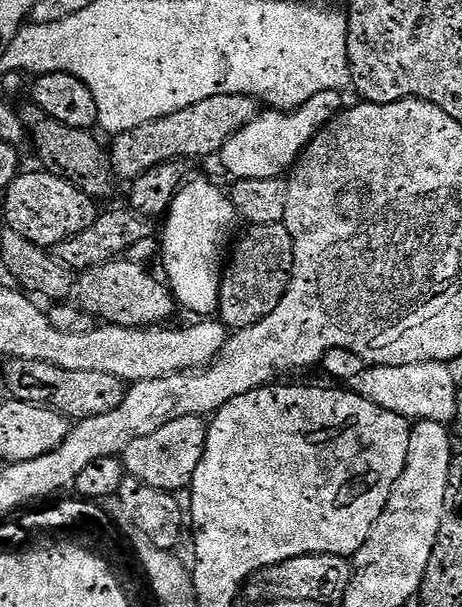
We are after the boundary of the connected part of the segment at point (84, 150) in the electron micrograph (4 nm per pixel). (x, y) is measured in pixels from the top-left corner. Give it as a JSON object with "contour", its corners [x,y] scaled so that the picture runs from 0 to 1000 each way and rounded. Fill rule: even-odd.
{"contour":[[[58,170],[43,180],[50,214],[61,221],[61,232],[74,237],[82,259],[91,264],[89,277],[113,290],[152,298],[173,315],[188,318],[201,328],[238,325],[247,318],[251,293],[238,275],[232,247],[190,213],[158,213],[121,196],[113,196],[89,176]]]}

